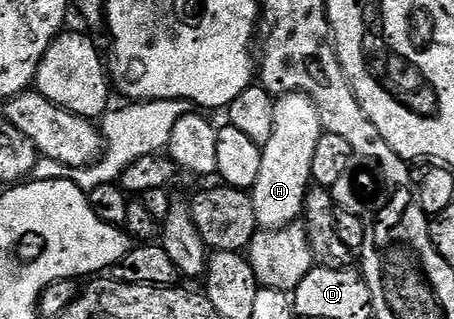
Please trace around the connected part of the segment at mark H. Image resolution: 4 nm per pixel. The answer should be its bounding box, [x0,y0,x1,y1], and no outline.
[252,95,324,229]

